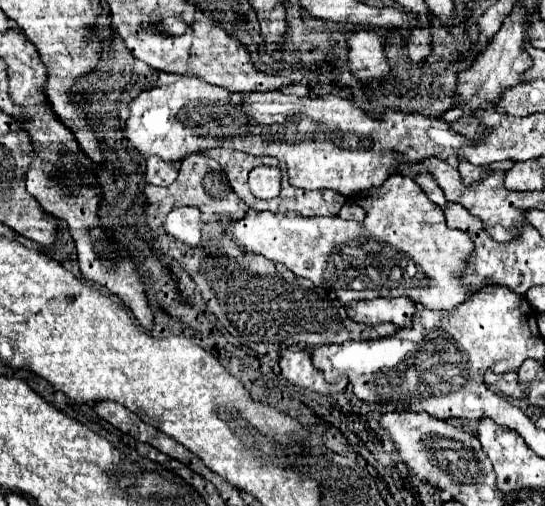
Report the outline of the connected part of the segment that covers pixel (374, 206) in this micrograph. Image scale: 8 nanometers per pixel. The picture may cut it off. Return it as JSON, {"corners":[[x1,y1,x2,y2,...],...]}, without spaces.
{"corners":[[390,177,382,187,358,193,356,203,366,211,366,219,362,223,344,221,340,217,302,217,294,213,248,211,246,219,230,223,228,233,232,233,234,241,244,249,260,253,270,261,284,263,294,275,310,279,316,287,334,291,340,303,376,297,406,297,428,309,454,309,474,295,474,291,468,291,460,279,460,271,474,251,472,239,462,231,448,229,444,211,434,205,410,177]]}

